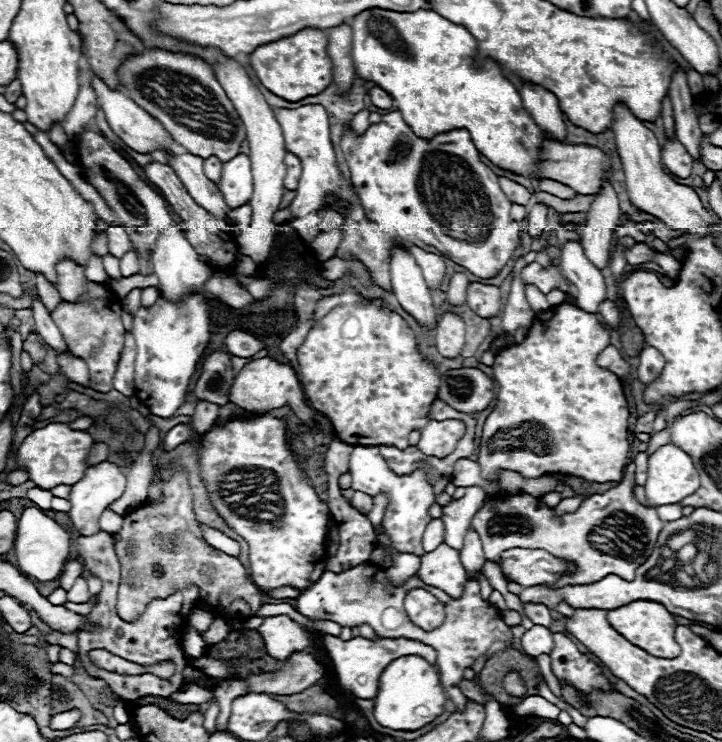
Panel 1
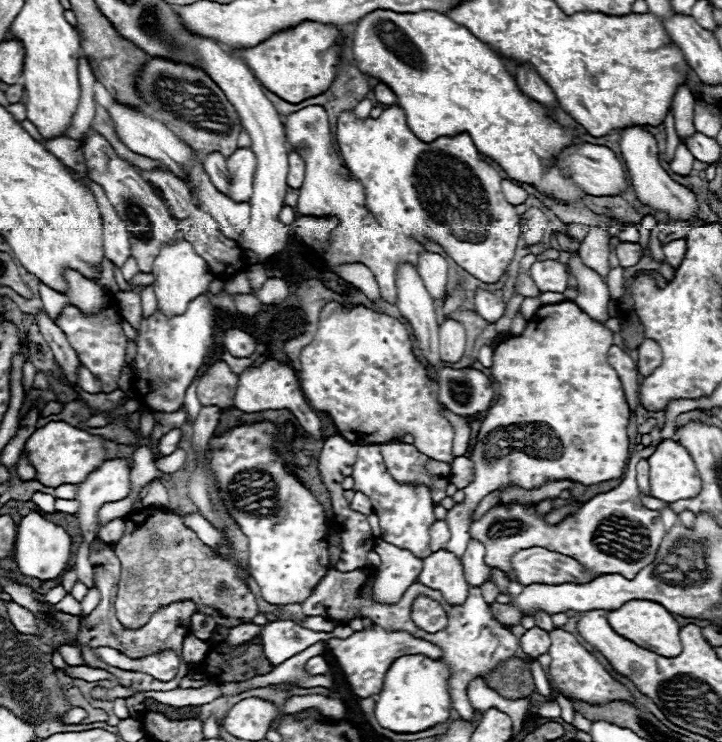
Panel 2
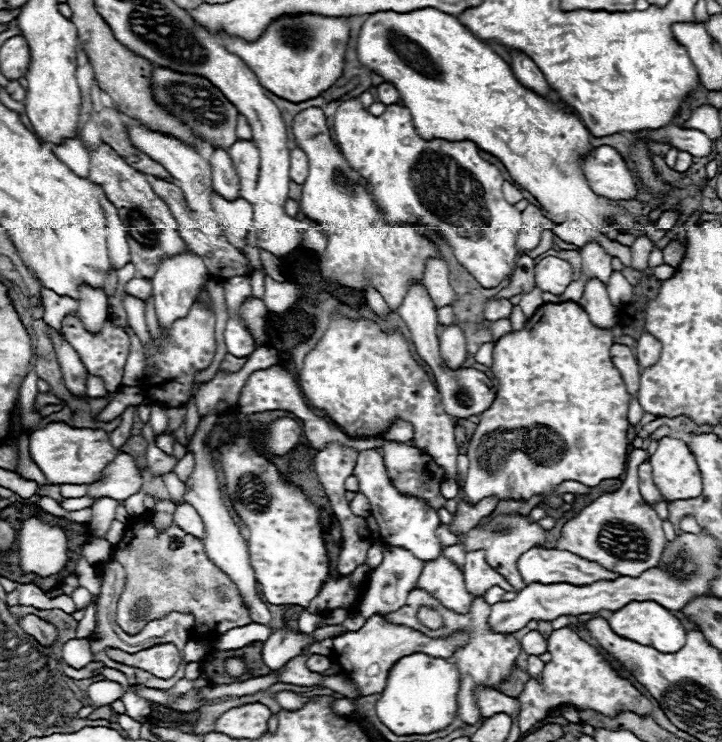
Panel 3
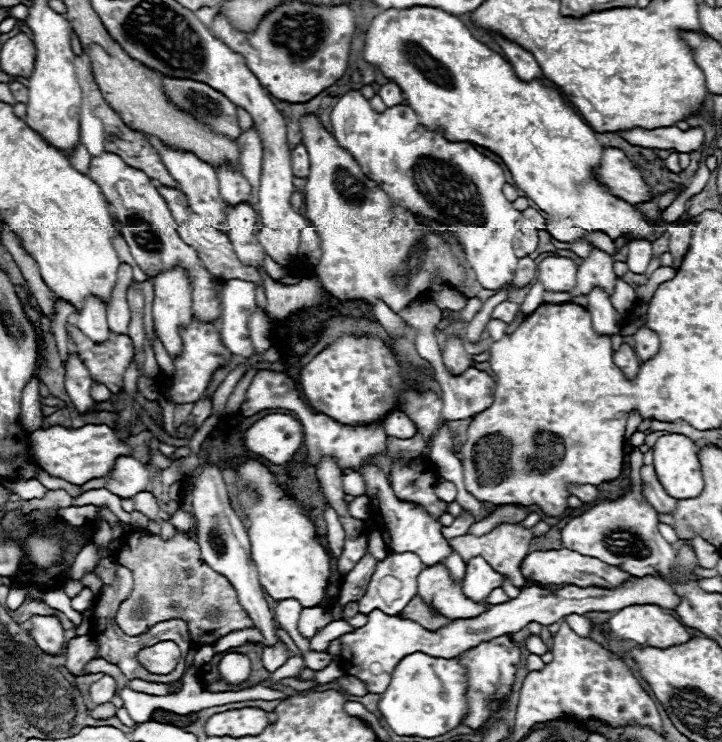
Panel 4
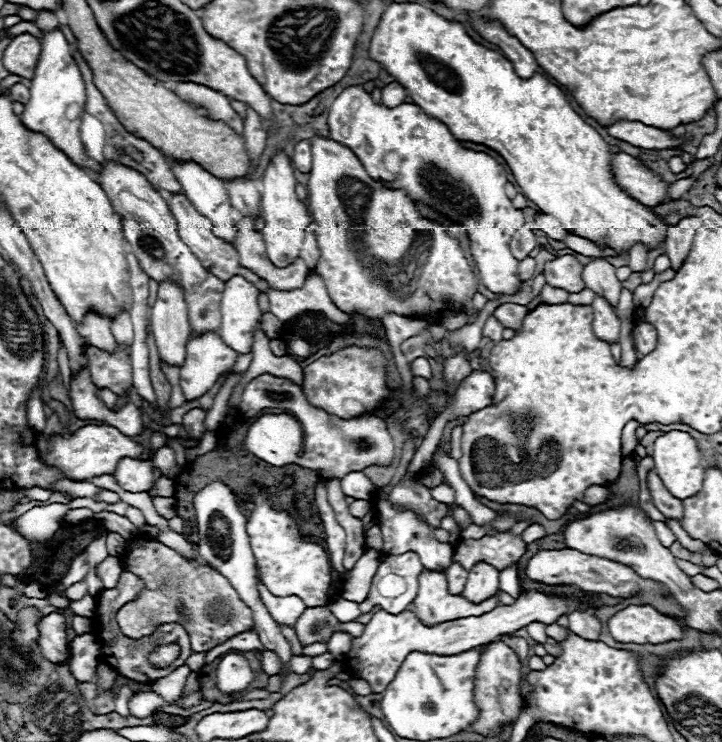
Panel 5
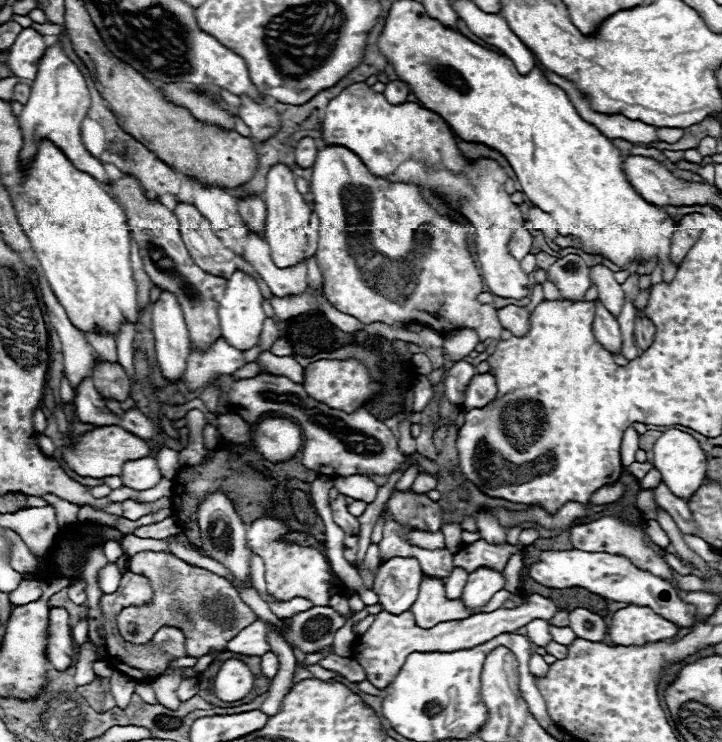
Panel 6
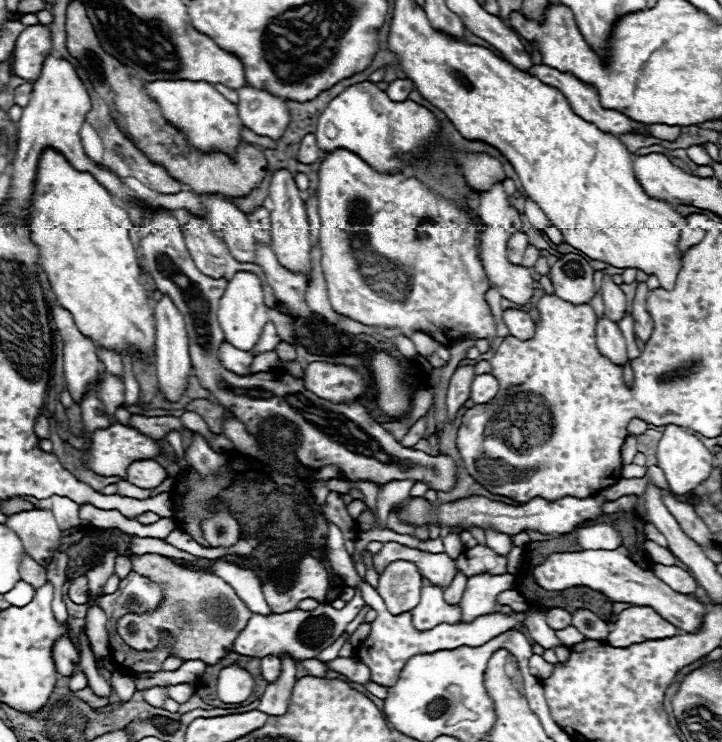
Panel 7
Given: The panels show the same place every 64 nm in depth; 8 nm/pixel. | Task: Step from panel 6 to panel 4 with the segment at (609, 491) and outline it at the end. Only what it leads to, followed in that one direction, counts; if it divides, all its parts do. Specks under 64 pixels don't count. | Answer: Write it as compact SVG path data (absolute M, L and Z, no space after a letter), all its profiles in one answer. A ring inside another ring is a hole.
M570 484L568 490L570 490L574 496L578 496L582 502L592 502L592 500L596 500L596 496L598 496L598 488L596 488L596 486L590 486L590 484L582 484L582 486Z

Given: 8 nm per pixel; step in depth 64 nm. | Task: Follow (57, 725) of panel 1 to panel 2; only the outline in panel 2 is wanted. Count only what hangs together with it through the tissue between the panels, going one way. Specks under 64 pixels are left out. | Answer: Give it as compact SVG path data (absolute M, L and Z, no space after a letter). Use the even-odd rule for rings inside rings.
M72 708L64 716L60 716L60 720L64 724L80 724L84 718L86 718L86 710L82 710L82 708Z

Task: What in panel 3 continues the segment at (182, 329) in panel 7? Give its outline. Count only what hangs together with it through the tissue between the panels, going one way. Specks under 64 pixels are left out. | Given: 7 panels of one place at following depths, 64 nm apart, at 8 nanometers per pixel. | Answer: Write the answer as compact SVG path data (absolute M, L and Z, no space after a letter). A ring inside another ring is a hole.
M186 248L186 252L182 252L182 254L164 258L152 278L152 294L154 294L154 308L156 308L158 322L164 328L170 328L174 320L184 318L208 278L210 278L210 274L208 274L204 262L190 248Z

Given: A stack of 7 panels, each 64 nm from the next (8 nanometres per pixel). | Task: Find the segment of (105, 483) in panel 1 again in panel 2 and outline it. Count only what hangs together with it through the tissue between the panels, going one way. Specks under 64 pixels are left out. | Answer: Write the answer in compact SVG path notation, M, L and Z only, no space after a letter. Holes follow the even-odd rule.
M106 460L84 484L78 484L80 502L74 514L80 526L80 534L86 542L98 536L98 510L106 502L116 502L126 498L130 492L130 466L124 460Z

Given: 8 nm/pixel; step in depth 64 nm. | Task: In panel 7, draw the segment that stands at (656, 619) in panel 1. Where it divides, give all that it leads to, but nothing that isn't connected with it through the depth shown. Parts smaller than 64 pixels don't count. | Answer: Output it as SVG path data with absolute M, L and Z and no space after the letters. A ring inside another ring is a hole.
M630 606L616 616L612 630L606 638L610 646L628 648L646 640L660 640L678 634L680 630L656 614L650 606Z

